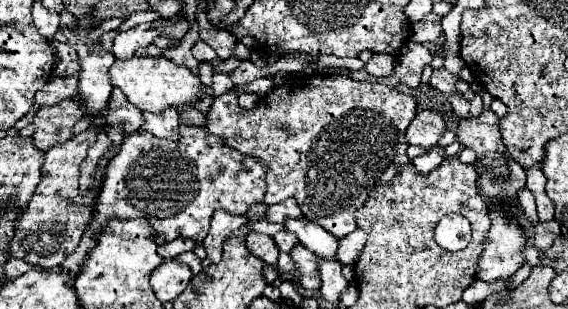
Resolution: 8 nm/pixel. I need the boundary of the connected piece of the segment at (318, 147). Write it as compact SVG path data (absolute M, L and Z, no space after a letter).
M306 75L294 79L296 85L282 83L264 97L254 111L238 107L236 91L218 97L208 111L208 131L244 155L252 155L266 165L266 205L294 197L312 223L318 223L338 239L356 229L354 211L364 207L376 185L386 185L402 165L410 163L406 149L406 129L416 115L416 99L398 93L388 85L370 85L344 75Z

